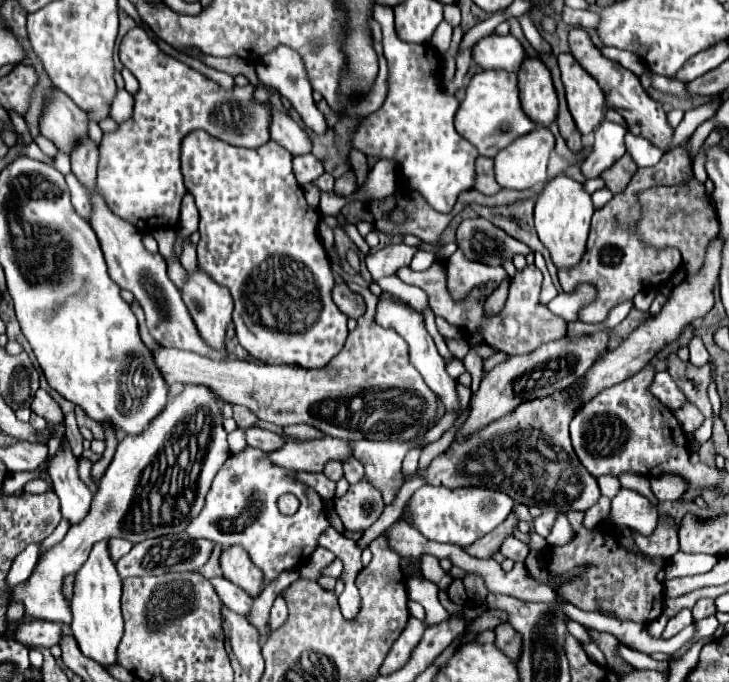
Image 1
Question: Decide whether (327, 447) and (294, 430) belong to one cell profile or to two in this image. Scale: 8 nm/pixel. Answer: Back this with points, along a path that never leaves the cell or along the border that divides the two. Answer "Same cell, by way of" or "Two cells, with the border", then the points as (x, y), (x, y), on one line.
Two cells, with the border (285, 435), (303, 441), (320, 440), (325, 435)

